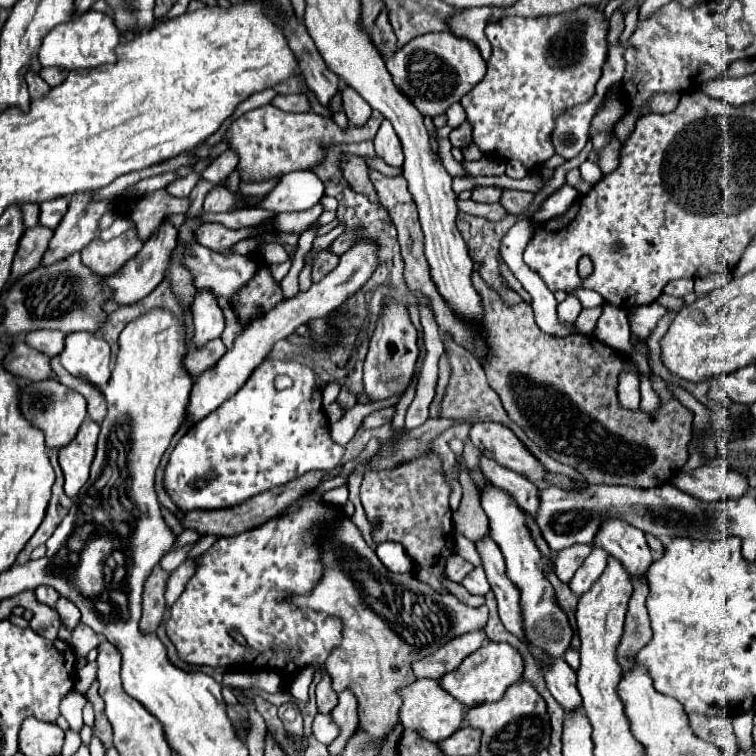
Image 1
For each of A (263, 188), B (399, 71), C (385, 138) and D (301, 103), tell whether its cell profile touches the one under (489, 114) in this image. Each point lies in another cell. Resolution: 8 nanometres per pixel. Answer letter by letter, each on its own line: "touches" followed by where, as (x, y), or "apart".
A: apart
B: touches (477, 83)
C: apart
D: apart

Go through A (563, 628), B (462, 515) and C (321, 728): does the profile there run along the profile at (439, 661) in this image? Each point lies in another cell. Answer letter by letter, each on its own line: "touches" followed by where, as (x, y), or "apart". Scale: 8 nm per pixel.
A: apart
B: apart
C: apart

